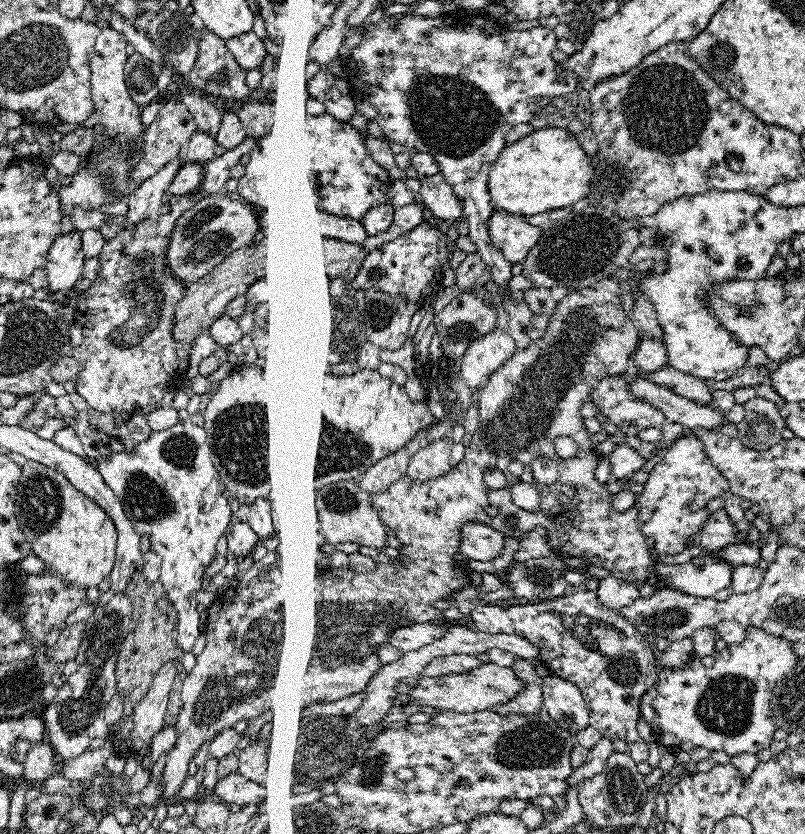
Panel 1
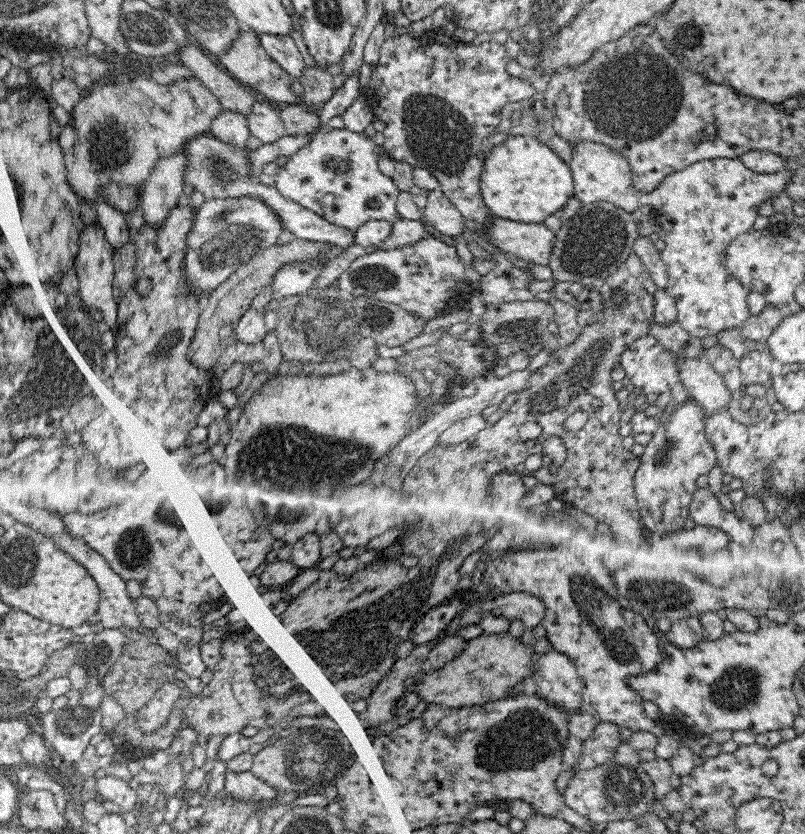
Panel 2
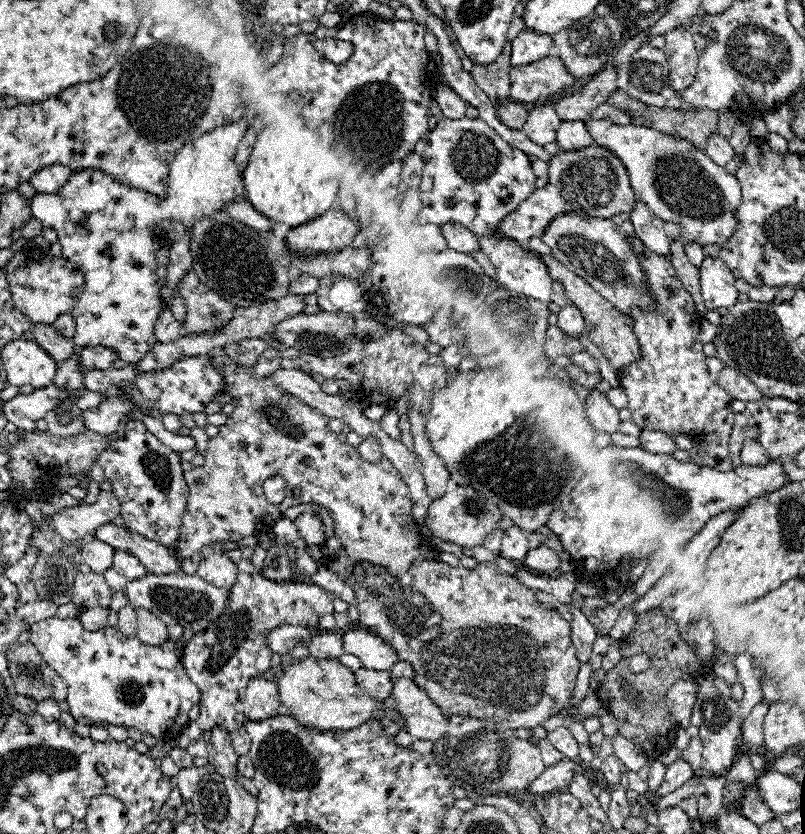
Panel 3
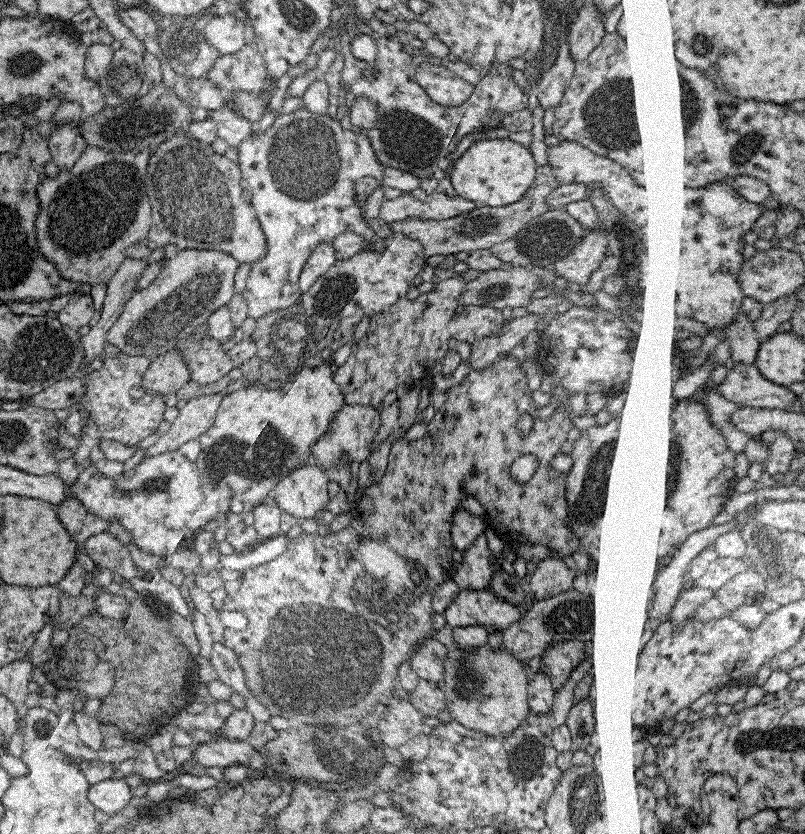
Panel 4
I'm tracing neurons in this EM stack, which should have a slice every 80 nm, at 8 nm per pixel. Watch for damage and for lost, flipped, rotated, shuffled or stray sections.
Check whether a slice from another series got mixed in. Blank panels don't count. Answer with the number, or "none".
none

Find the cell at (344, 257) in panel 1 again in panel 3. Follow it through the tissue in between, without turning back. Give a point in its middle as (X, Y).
(605, 325)

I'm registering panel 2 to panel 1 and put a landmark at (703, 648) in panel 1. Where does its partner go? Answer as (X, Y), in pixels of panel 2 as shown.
(710, 633)

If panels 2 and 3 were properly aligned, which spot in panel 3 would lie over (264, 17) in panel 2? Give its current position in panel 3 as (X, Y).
(539, 25)

